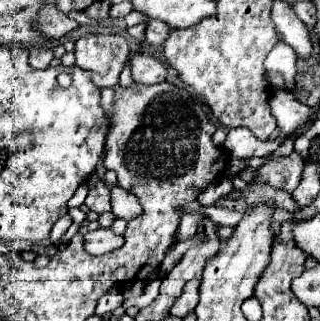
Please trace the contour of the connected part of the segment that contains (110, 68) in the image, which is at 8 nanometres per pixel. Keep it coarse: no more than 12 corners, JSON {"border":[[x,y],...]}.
{"border":[[83,35],[75,65],[117,87],[131,47],[123,35]]}

